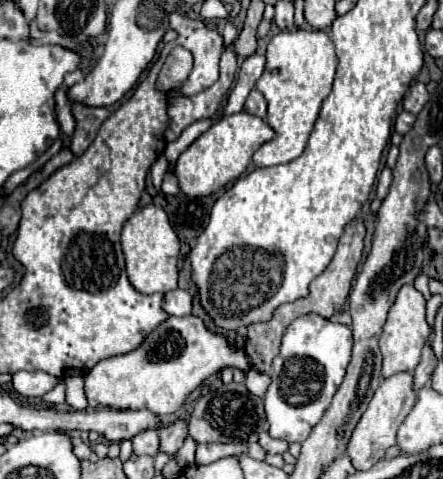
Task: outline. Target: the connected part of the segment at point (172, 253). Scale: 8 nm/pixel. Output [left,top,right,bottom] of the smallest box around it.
[122,205,180,293]

